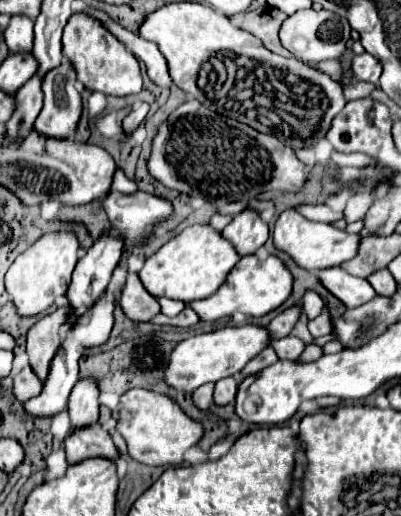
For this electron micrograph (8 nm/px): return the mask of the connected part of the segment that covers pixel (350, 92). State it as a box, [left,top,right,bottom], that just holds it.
[343,81,375,101]

